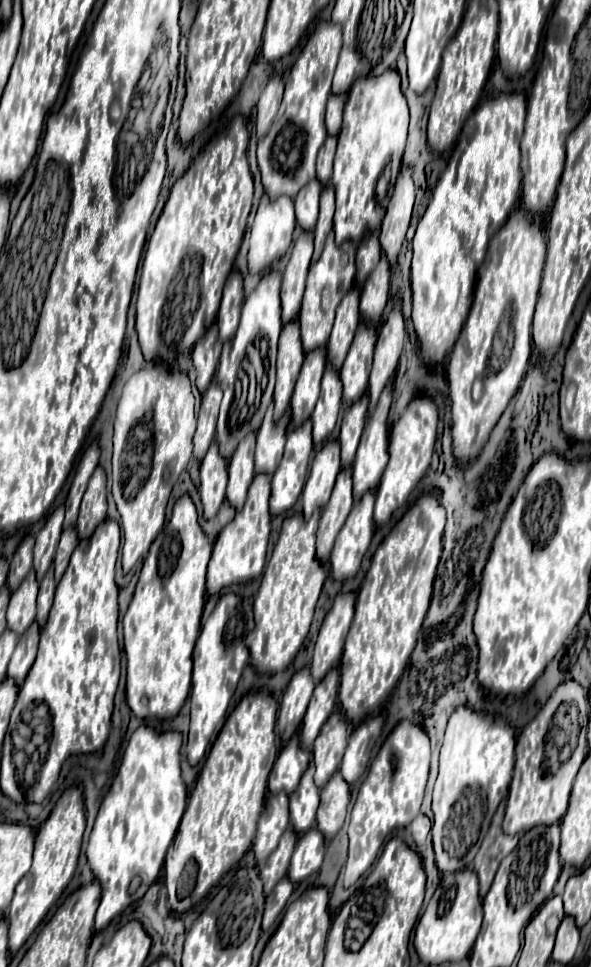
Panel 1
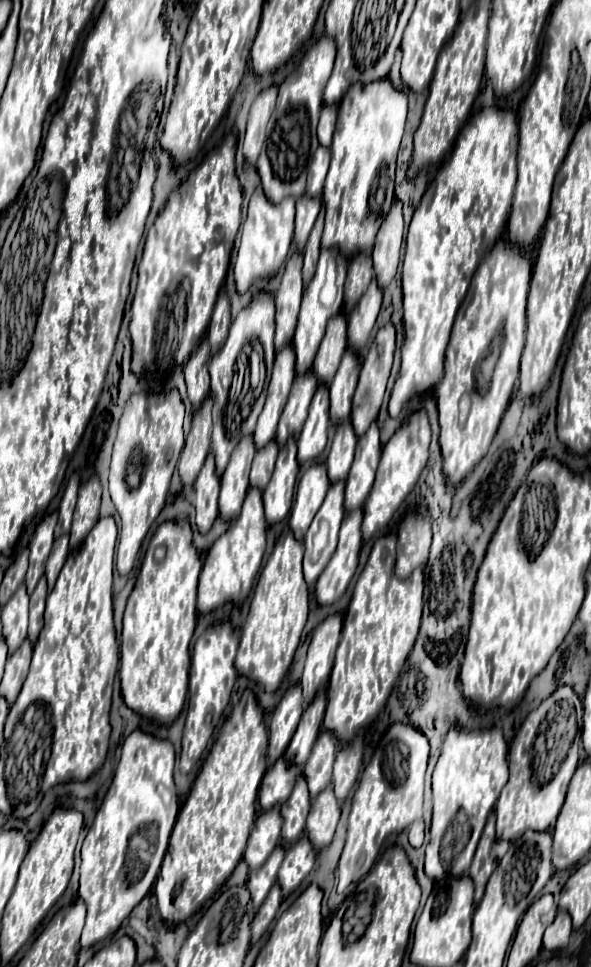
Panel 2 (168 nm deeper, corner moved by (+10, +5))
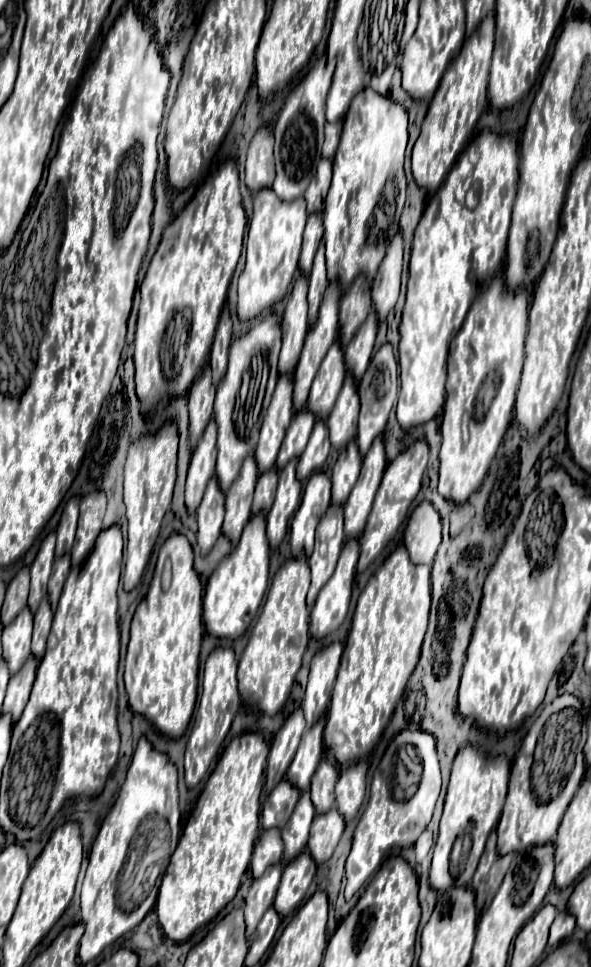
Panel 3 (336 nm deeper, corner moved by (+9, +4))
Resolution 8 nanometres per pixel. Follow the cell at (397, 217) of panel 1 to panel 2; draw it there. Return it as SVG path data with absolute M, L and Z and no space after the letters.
M394 199L388 215L384 217L376 243L372 249L372 259L374 259L374 273L378 279L378 285L384 287L388 285L398 267L400 259L400 247L402 247L402 235L404 235L404 221L402 221L402 203Z

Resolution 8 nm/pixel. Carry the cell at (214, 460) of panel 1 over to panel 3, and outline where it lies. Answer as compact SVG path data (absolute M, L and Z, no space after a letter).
M215 478L209 480L203 502L197 510L197 522L199 522L199 532L197 532L197 544L201 548L201 554L207 556L221 536L221 524L225 516L225 496L217 484Z

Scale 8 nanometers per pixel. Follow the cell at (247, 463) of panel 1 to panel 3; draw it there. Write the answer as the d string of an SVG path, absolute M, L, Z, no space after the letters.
M253 456L245 458L245 464L239 472L239 478L233 482L229 492L225 494L225 522L223 522L223 534L231 540L233 546L237 546L237 540L241 538L241 532L245 524L251 518L251 502L253 502L253 490L257 484L257 462Z

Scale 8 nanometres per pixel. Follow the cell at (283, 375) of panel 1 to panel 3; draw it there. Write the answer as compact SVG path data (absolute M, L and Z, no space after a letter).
M279 376L271 406L267 410L267 416L263 418L261 438L259 438L259 444L255 450L255 460L257 460L259 472L267 472L269 468L275 466L283 436L293 418L291 396L293 396L291 376Z

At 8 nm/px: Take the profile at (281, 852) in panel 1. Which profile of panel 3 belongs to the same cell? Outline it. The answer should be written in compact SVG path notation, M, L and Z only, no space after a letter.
M275 864L271 866L261 878L253 880L249 894L245 898L245 924L247 924L247 938L253 936L261 916L273 906L275 900L275 892L281 880L281 870L283 864Z

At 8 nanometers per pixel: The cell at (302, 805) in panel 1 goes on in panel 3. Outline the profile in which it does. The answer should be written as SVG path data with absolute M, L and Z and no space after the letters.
M305 790L301 794L301 800L297 802L297 808L295 808L293 816L289 818L289 824L281 830L283 844L285 844L285 856L283 858L287 862L297 858L305 850L313 818L315 818L315 808L309 800L309 792Z

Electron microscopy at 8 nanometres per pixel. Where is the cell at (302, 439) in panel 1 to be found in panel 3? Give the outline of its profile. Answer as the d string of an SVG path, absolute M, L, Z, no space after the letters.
M291 460L283 472L279 472L279 486L273 508L267 514L267 538L273 550L281 544L287 534L287 526L291 516L301 504L301 482L295 478L297 460Z

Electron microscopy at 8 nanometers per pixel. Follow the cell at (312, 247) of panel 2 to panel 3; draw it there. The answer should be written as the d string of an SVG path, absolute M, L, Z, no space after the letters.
M319 246L313 262L313 272L309 278L309 326L317 322L321 296L325 294L327 286L329 286L329 280L327 280L327 268L325 268L325 248Z

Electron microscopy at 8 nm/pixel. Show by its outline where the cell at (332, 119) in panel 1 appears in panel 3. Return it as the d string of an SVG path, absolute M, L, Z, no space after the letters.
M333 122L333 124L325 124L325 142L323 142L323 158L333 158L335 156L335 150L337 150L337 144L339 144L339 138L341 138L341 128L343 128L343 122Z

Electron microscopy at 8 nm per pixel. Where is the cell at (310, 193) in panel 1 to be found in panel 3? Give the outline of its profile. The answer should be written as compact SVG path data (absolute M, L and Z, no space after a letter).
M317 212L307 218L307 226L305 226L305 234L303 234L303 250L301 250L299 268L305 276L309 276L309 272L311 272L313 256L319 248L321 238L323 238L323 214Z

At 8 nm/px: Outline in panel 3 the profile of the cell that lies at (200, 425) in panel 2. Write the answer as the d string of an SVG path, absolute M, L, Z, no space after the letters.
M211 420L203 438L199 440L197 448L193 450L191 464L189 464L187 486L185 486L185 506L187 506L189 514L197 512L197 508L203 500L207 482L215 476L215 458L217 458L215 440L217 440L217 424L215 424L215 420Z

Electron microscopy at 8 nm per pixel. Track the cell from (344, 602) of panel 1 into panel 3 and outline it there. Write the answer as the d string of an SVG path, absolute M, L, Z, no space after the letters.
M333 642L323 652L315 654L311 662L309 684L307 684L305 698L303 698L303 712L307 718L307 728L311 728L327 711L335 676L339 670L341 654L343 654L343 644Z

